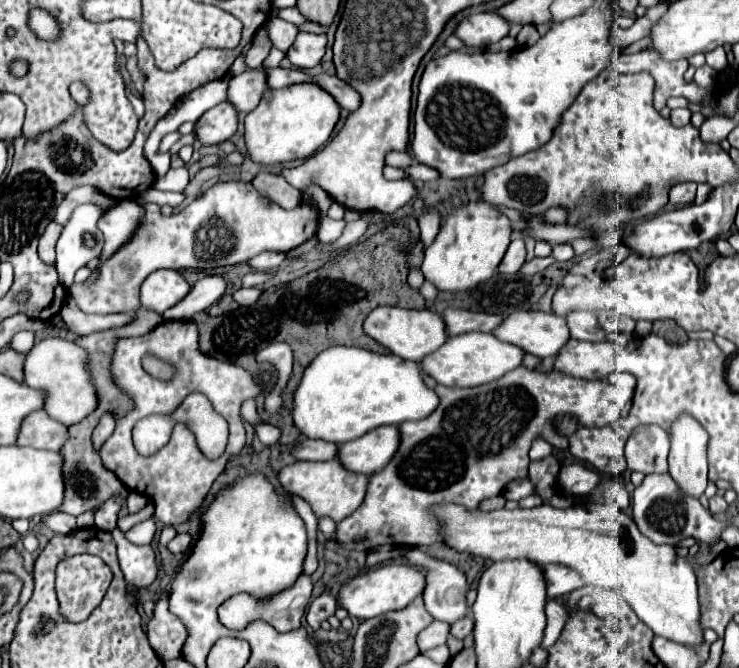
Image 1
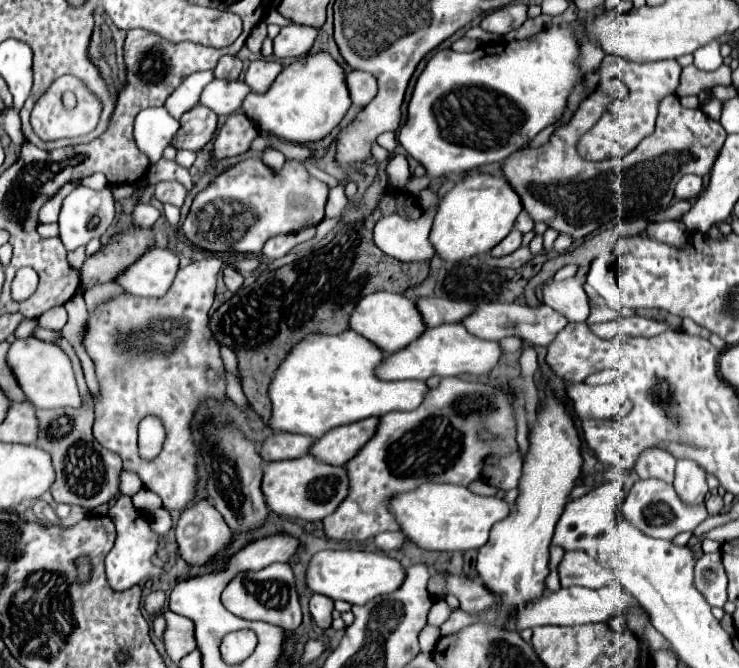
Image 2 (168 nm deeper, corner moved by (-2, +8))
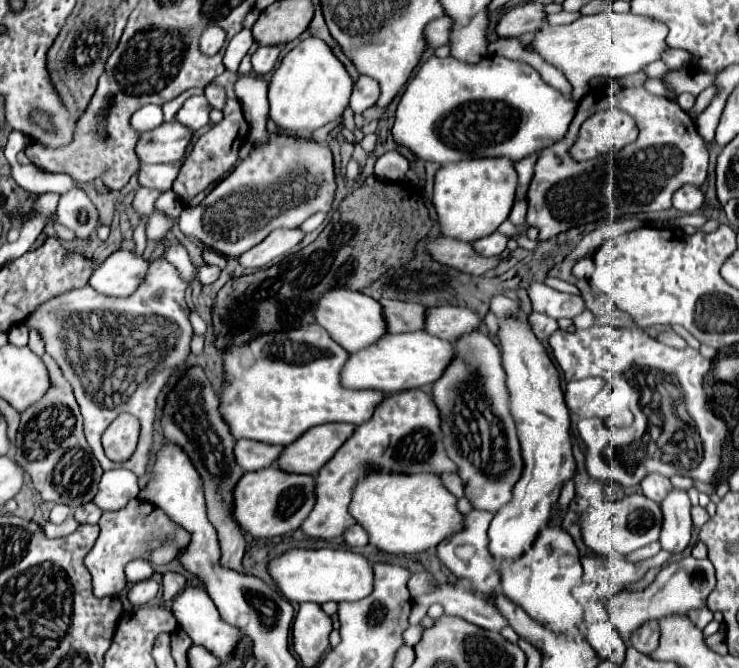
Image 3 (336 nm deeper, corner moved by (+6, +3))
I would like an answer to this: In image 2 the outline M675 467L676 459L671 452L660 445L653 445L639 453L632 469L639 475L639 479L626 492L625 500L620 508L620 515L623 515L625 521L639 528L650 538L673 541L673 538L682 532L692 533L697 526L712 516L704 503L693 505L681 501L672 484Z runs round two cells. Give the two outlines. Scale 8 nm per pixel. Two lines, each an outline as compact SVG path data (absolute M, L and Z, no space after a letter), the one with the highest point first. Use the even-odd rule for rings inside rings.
M653 445L639 453L632 471L639 475L639 479L656 478L673 483L675 467L676 459L671 452Z
M650 478L637 479L632 486L626 492L625 500L620 508L620 515L623 515L625 521L639 528L650 538L673 541L673 538L682 532L692 533L697 526L712 516L704 503L693 505L681 501L672 483Z

